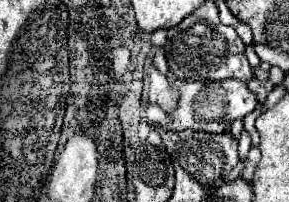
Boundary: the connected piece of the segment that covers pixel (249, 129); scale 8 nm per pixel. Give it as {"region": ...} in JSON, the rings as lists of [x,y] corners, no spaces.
{"region":[[[256,109],[256,111],[252,111],[248,117],[244,117],[244,119],[242,119],[242,121],[244,121],[244,131],[250,135],[252,146],[255,147],[260,143],[259,133],[255,127],[256,117],[258,117],[260,113],[262,113],[262,111],[260,111],[260,109]]]}

